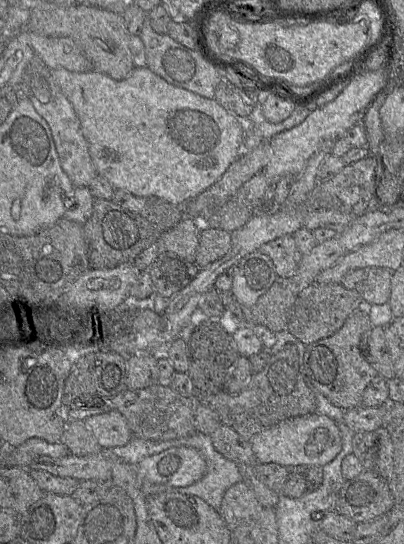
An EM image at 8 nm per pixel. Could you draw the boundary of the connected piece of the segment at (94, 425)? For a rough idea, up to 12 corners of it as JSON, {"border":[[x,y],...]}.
{"border":[[117,410],[84,422],[102,450],[124,446],[133,437]]}

